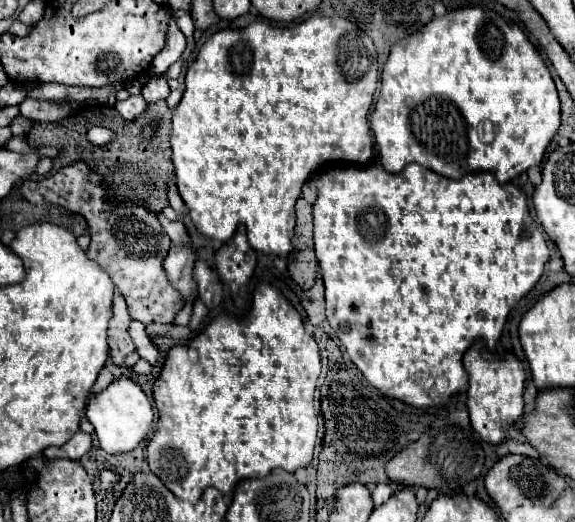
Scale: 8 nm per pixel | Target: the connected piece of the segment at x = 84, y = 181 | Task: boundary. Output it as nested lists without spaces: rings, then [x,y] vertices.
[[[84,161],[66,165],[46,179],[24,181],[22,195],[38,207],[44,203],[54,203],[66,207],[72,213],[80,213],[88,221],[92,241],[86,253],[112,277],[116,289],[128,303],[132,319],[138,319],[144,325],[174,321],[174,315],[182,309],[182,297],[176,289],[170,287],[162,267],[162,261],[170,249],[170,239],[156,215],[148,213],[142,207],[106,205],[100,177],[92,173]]]

